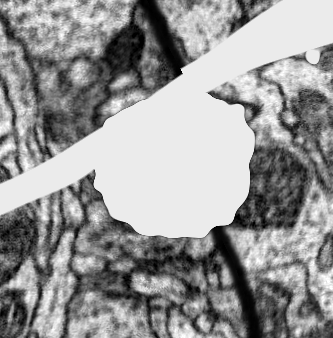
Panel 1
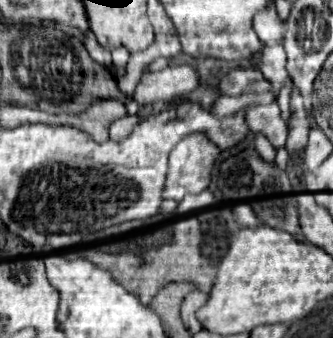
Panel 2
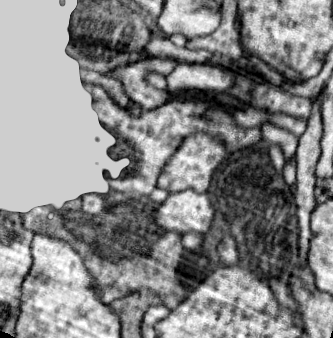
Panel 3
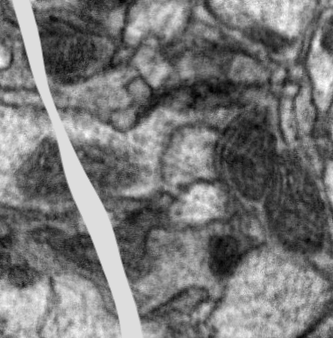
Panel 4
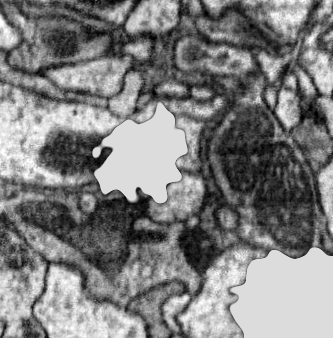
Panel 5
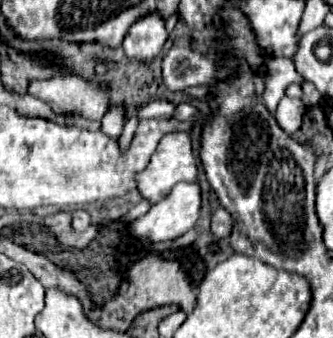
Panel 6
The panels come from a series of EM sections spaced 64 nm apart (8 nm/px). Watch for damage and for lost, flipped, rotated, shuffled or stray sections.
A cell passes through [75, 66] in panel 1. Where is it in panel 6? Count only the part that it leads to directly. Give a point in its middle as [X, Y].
[221, 224]

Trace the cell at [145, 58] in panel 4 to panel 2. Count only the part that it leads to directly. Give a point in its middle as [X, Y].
[174, 81]

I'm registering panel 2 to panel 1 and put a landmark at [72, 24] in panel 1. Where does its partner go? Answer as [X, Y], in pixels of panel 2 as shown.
[276, 258]

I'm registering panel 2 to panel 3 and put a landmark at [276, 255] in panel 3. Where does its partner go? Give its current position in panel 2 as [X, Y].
[283, 207]

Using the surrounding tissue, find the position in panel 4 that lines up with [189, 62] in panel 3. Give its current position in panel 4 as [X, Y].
[168, 58]

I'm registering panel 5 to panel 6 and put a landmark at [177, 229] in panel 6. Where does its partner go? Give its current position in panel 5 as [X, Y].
[172, 216]

